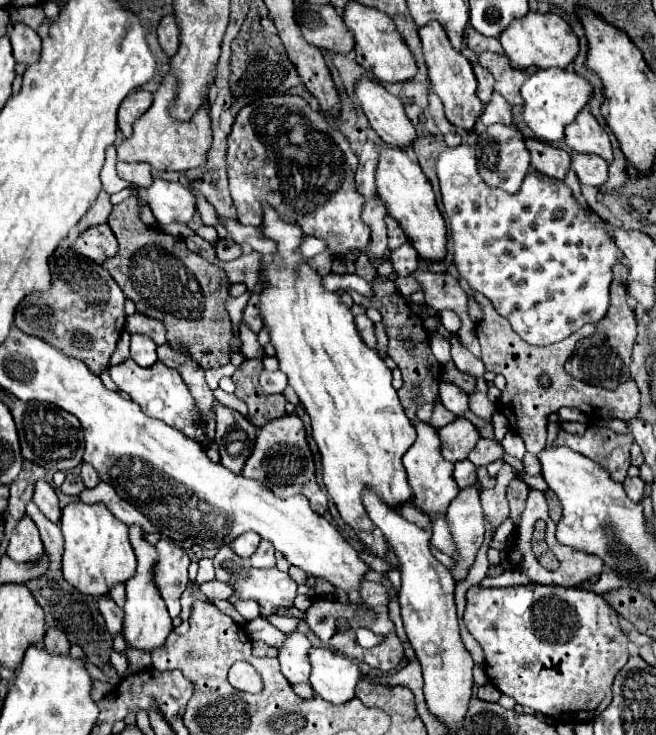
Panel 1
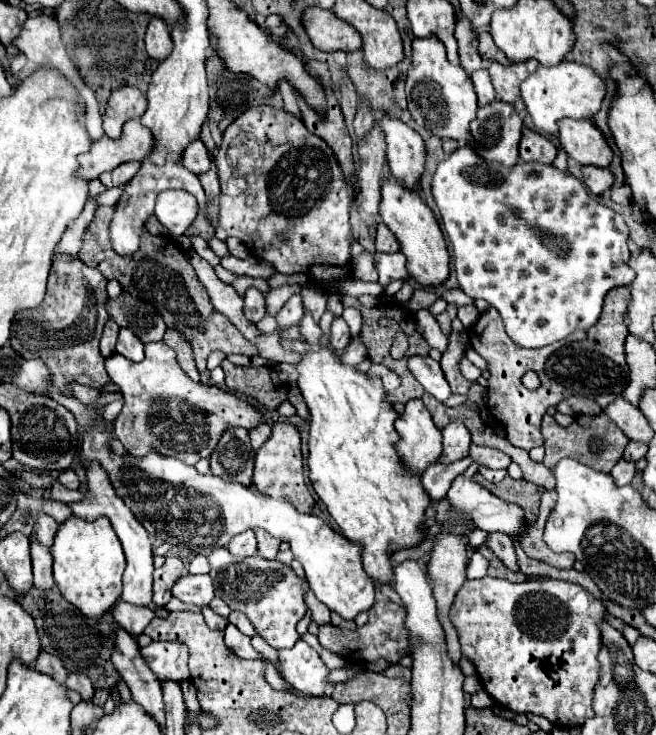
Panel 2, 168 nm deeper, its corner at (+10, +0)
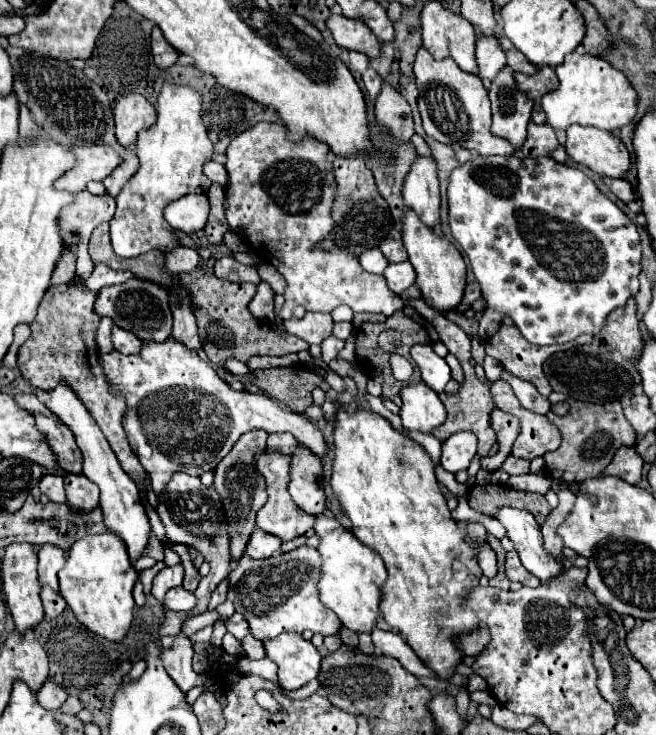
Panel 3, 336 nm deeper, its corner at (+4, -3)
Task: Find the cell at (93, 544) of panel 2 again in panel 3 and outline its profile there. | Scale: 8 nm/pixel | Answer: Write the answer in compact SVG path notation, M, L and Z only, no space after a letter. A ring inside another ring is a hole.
M113 532L77 540L69 550L65 568L59 572L61 596L67 600L77 620L109 642L121 642L133 624L135 600L131 592L135 580L137 572L131 568L127 548Z

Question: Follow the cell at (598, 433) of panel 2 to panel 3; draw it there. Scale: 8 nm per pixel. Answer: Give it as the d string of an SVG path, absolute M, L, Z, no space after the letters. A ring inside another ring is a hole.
M577 400L571 404L567 416L557 416L549 412L547 418L561 430L563 442L555 452L543 454L547 466L545 474L549 474L555 480L563 480L567 484L597 478L605 470L605 466L613 460L613 454L621 446L633 446L637 442L637 434L627 422L619 402L607 402L599 406Z

